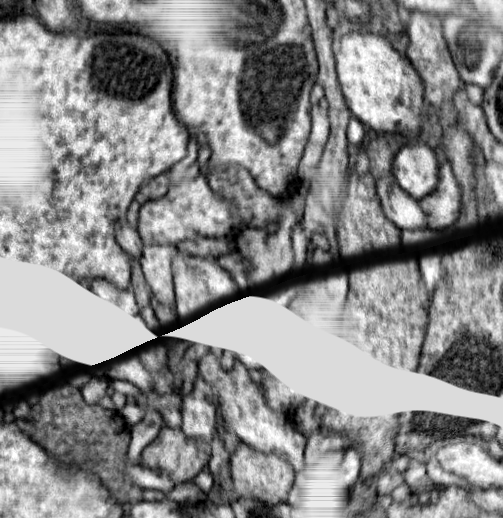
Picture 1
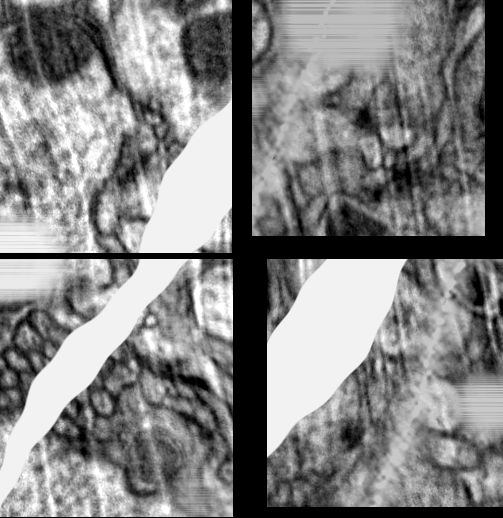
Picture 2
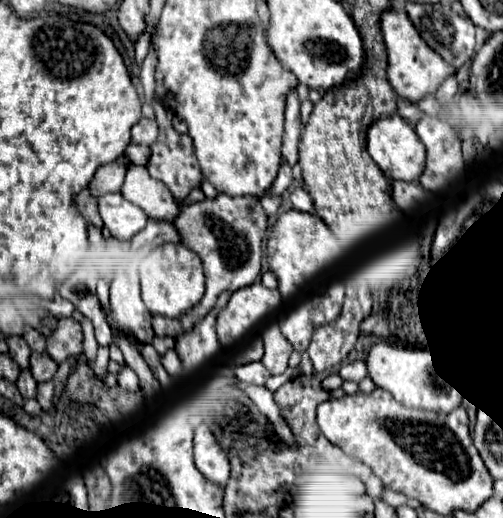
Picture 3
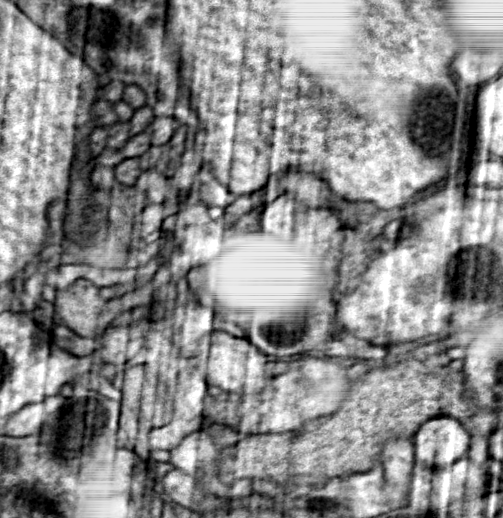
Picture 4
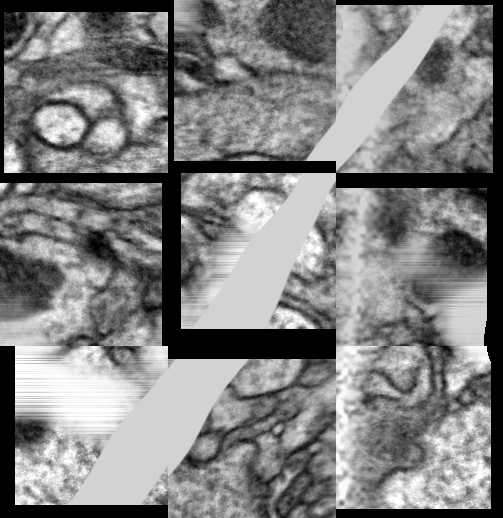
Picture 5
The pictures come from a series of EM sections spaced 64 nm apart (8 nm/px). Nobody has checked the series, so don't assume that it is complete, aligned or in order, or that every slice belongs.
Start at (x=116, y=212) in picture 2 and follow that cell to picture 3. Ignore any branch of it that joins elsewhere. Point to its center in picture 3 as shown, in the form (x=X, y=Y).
(x=107, y=180)

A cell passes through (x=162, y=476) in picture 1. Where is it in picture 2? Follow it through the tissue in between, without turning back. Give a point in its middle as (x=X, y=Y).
(x=216, y=489)

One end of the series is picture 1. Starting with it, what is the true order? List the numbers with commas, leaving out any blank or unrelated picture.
1, 5, 2, 4, 3

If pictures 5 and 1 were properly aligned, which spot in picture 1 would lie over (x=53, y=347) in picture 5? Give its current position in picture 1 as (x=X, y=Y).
(x=181, y=108)

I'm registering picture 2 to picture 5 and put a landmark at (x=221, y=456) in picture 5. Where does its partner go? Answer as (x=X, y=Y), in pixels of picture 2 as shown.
(x=99, y=239)

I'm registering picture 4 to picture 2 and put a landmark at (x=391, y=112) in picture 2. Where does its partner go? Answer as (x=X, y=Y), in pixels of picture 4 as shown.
(x=208, y=448)

